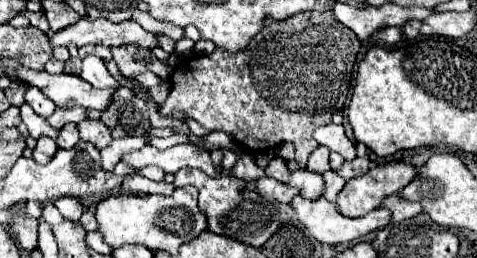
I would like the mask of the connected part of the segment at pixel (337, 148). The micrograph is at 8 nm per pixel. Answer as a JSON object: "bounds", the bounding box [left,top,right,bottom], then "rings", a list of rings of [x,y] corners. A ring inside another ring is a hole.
{"bounds":[313,124,355,160],"rings":[[[337,124],[319,126],[319,128],[315,128],[313,138],[317,140],[317,144],[327,146],[329,150],[341,154],[345,160],[353,160],[353,158],[355,158],[355,146],[353,146],[353,142],[345,136],[343,126],[337,126]]]}

